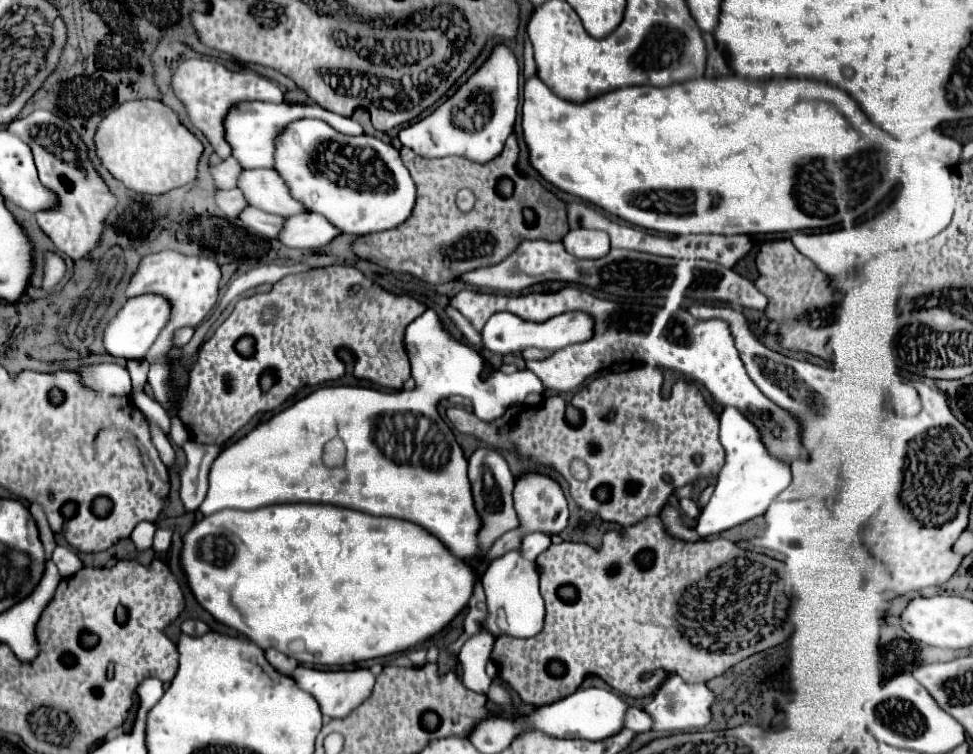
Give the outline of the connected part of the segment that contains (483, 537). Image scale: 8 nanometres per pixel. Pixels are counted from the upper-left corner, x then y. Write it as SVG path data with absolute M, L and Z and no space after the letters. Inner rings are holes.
M479 447L469 457L469 481L471 481L471 487L473 487L475 507L481 515L481 521L483 521L483 529L479 533L479 545L485 553L495 543L497 537L501 537L505 531L511 531L513 527L519 527L519 519L515 515L513 499L511 499L515 477L511 475L509 465L507 465L507 461L503 459L503 455L499 451Z

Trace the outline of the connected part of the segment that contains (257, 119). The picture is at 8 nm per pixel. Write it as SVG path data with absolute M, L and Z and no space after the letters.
M239 103L233 107L225 119L225 137L233 147L233 157L243 165L243 169L274 169L275 141L281 131L293 123L293 119L321 119L337 131L337 113L331 113L319 105L289 105L289 103Z

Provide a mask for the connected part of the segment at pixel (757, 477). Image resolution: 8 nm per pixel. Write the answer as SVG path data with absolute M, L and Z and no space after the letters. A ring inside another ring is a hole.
M725 407L721 413L721 445L725 447L727 457L717 477L715 491L697 517L695 531L701 537L717 535L763 515L775 495L791 483L789 463L769 455L765 443L761 443L761 431L757 431L757 427L753 427L753 423L749 423L749 419L745 419L737 407Z

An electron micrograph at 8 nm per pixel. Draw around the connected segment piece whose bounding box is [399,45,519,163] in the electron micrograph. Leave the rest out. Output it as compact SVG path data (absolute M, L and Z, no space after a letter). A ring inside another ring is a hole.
M497 45L489 57L489 61L451 97L447 99L433 115L421 119L417 125L409 125L399 131L399 141L413 149L421 157L447 157L461 155L477 163L487 163L497 157L505 145L505 139L511 135L515 117L517 117L517 77L519 67L515 55L505 45ZM485 97L485 107L477 107L471 113L471 127L463 129L455 125L455 111L465 107L475 107Z

